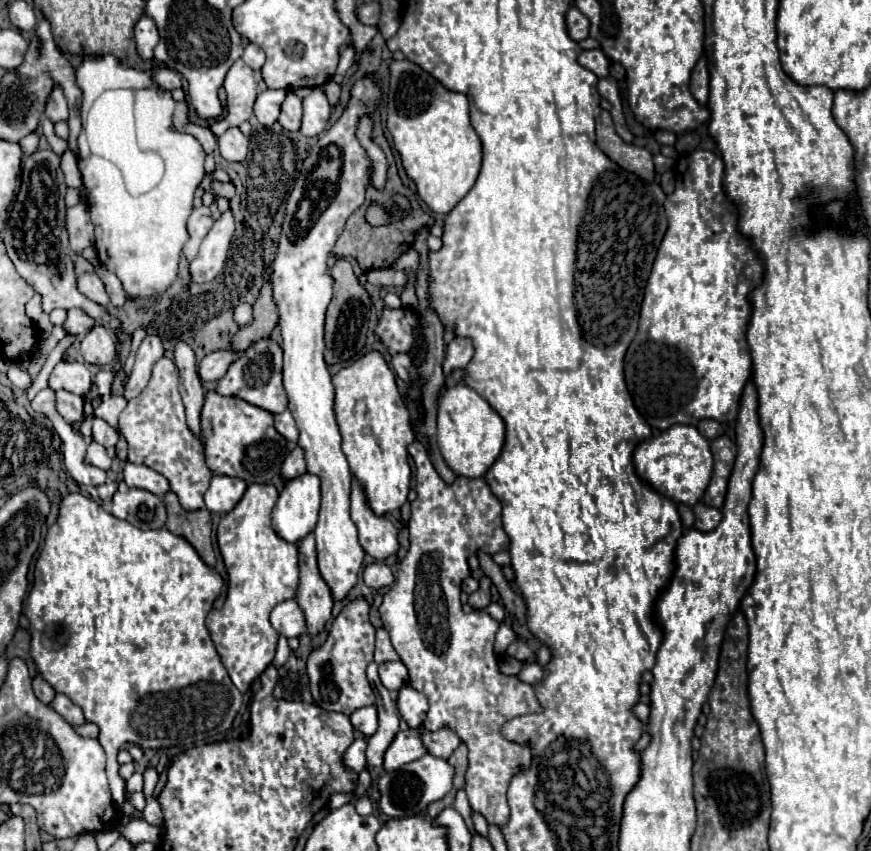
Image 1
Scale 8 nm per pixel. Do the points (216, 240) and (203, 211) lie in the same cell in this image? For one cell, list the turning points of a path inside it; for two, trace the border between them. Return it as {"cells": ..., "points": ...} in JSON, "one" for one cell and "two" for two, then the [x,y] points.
{"cells":"two","points":[[187,263],[196,258],[201,243],[212,229],[213,222]]}

